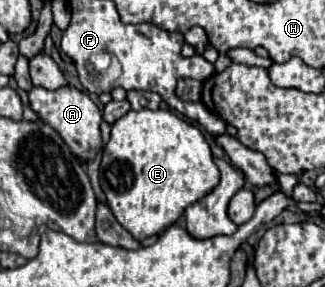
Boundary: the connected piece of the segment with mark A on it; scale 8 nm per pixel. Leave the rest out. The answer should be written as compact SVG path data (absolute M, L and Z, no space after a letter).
M37 86L29 92L29 102L31 102L31 108L37 112L37 116L41 116L45 124L53 126L61 134L61 138L77 158L81 160L95 158L95 154L101 150L99 124L103 122L103 116L101 116L101 110L93 104L93 100L85 92L73 86L61 86L57 90L45 90Z

